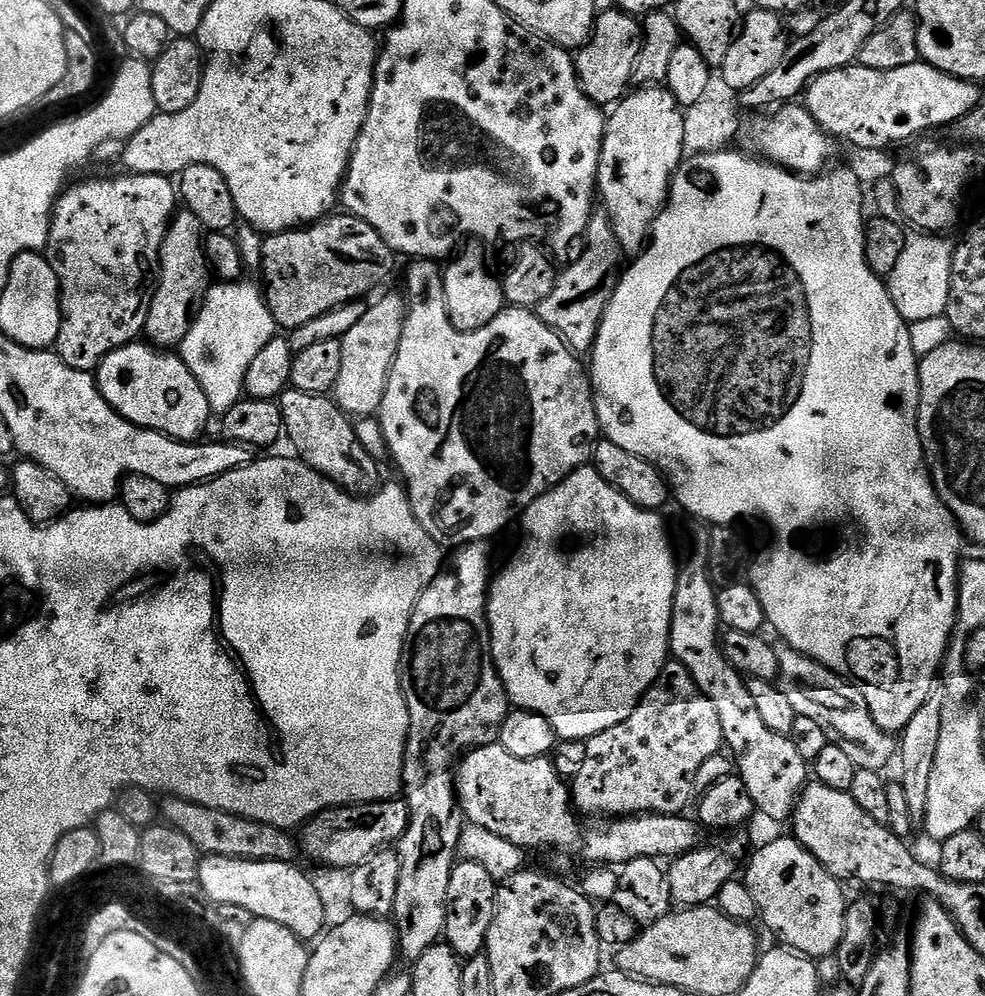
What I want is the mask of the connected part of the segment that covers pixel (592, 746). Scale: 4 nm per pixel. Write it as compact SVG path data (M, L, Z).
M669 662L660 671L660 681L648 689L626 722L618 722L618 726L602 730L602 734L594 734L583 745L585 760L581 762L576 777L570 780L575 811L604 818L639 816L642 812L671 816L683 813L684 807L693 803L692 783L694 778L698 778L702 762L706 762L706 758L721 755L724 747L722 722L718 718L718 710L714 710L714 702L702 694L686 666Z

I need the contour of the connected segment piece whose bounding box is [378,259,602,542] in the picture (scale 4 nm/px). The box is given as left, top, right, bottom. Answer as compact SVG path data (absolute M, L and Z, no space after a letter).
M418 259L409 264L410 303L402 342L378 413L382 434L386 436L391 463L396 463L404 475L402 480L409 496L422 498L424 492L446 483L451 476L465 476L476 484L480 505L472 528L464 536L473 542L488 542L542 493L591 461L592 450L602 436L592 381L585 365L583 368L576 361L577 353L571 352L535 311L508 306L494 322L473 332L458 331L450 322L441 265Z

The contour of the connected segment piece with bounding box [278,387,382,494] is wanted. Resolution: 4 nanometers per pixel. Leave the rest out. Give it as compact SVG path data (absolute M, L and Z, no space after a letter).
M289 387L278 398L280 413L284 419L286 440L296 447L295 455L309 464L318 474L332 480L345 492L371 494L381 487L381 465L358 442L358 434L348 413L337 406L335 399L327 395L306 394Z

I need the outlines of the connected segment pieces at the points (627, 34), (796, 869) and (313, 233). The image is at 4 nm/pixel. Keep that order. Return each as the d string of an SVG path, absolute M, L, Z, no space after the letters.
M611 10L601 11L592 26L592 34L587 44L575 53L576 73L586 95L595 104L612 106L624 99L633 83L632 75L638 62L642 24L635 16L627 12Z
M795 838L772 840L769 844L762 845L753 854L748 869L742 872L742 879L750 890L750 895L754 897L754 902L758 902L762 921L764 920L765 926L780 939L777 941L781 945L809 958L830 955L839 948L846 926L846 910L849 906L849 901L844 900L845 885L837 877L831 876Z
M329 214L314 224L292 228L288 232L273 232L263 237L259 267L264 268L262 284L266 289L268 309L277 329L291 330L298 326L306 326L306 322L314 322L314 318L322 318L322 314L338 306L367 297L367 292L374 291L387 278L388 271L392 268L394 253L386 246L378 230L374 230L374 226L370 226L359 216L336 215Z

